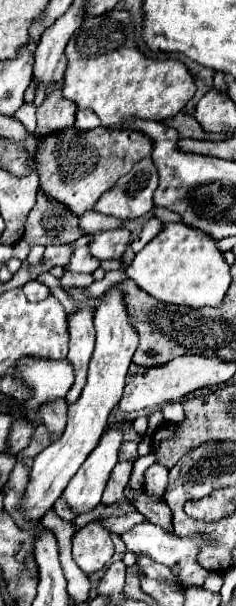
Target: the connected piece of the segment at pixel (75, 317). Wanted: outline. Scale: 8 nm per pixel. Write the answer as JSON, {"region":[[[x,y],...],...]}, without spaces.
{"region":[[[90,306],[80,308],[76,314],[72,314],[68,318],[70,324],[70,352],[66,356],[66,360],[72,364],[74,368],[74,384],[70,388],[70,392],[66,394],[66,404],[72,404],[74,400],[80,398],[80,392],[86,384],[86,370],[88,370],[88,362],[90,356],[94,352],[94,314]]]}

